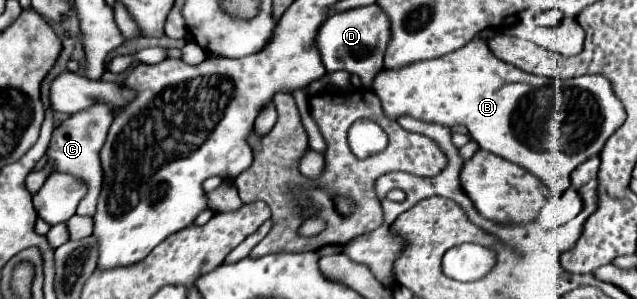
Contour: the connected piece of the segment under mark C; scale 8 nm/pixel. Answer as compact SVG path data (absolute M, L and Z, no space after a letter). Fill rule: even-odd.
M94 101L86 111L70 115L70 119L66 119L62 125L58 125L52 133L48 157L50 157L50 161L56 163L56 171L72 173L72 175L84 179L88 185L88 191L76 209L78 215L94 215L94 211L96 211L96 201L98 201L100 187L102 187L102 167L100 167L98 153L106 141L110 123L112 123L110 107L104 101Z

